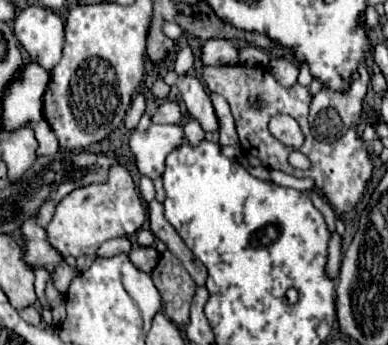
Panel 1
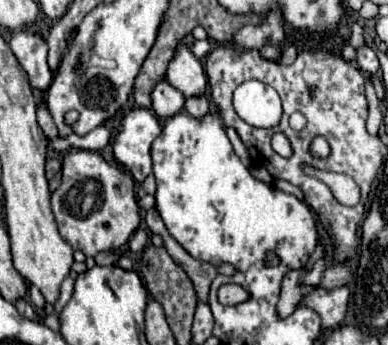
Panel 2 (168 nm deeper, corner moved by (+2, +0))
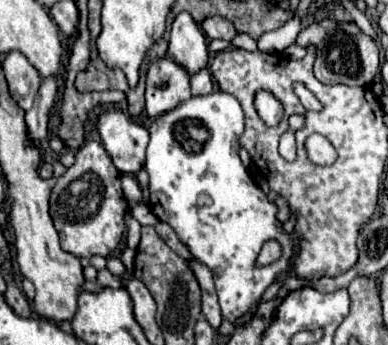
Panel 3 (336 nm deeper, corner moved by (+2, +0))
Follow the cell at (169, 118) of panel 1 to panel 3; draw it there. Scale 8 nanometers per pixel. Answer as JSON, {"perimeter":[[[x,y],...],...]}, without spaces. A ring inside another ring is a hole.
{"perimeter":[[[165,56],[147,68],[147,86],[145,86],[145,110],[151,118],[161,112],[169,112],[181,100],[191,96],[189,72],[177,64],[173,58]]]}

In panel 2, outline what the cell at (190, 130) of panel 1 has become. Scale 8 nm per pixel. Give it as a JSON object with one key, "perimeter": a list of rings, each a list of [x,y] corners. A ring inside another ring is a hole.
{"perimeter":[[[195,96],[195,98],[189,98],[185,102],[187,106],[187,112],[193,116],[193,118],[203,118],[207,112],[209,112],[209,102],[205,96]]]}

